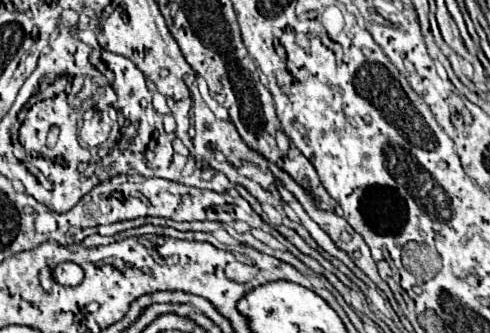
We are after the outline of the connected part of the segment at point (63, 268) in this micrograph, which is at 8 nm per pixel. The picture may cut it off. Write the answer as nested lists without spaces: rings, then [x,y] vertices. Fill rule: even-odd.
[[[62,262],[54,268],[54,278],[62,286],[78,286],[84,280],[84,270],[74,262]]]

